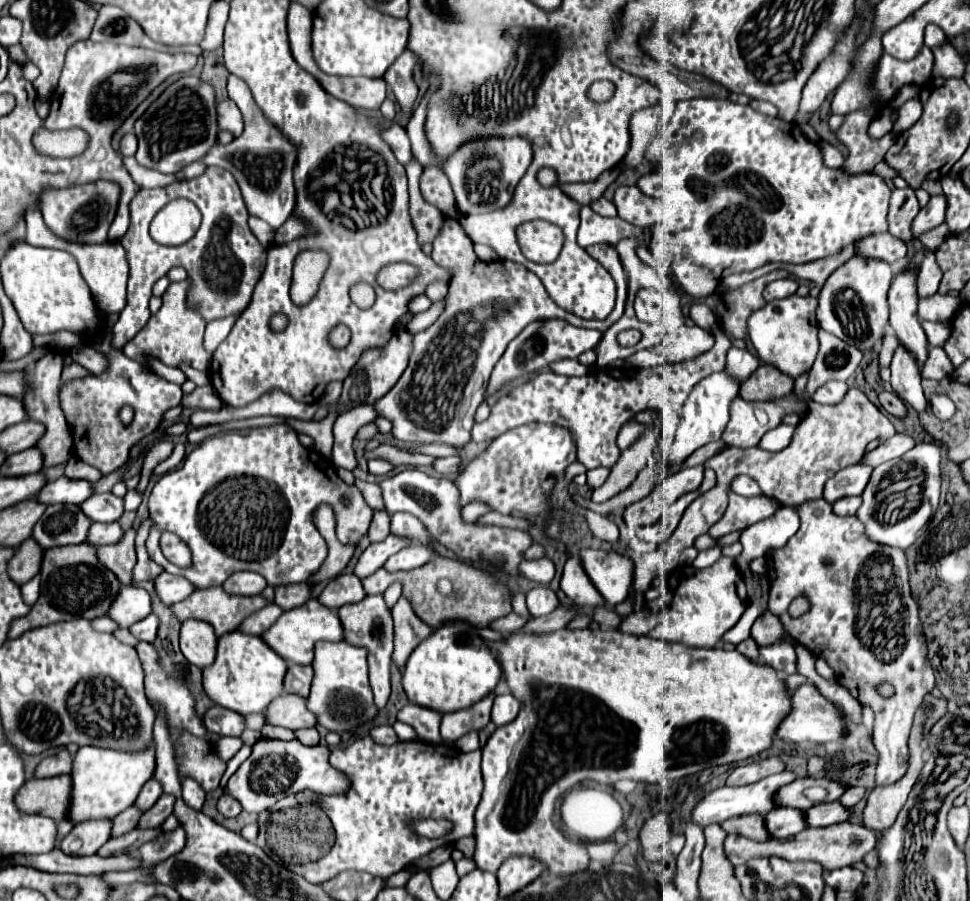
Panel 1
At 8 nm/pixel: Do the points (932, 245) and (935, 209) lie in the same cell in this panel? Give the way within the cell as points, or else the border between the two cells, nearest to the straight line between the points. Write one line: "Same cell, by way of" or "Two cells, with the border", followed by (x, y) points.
Two cells, with the border (918, 238), (919, 235), (926, 233), (929, 229), (933, 229), (933, 227), (938, 227), (939, 225), (941, 225), (941, 223), (945, 222)

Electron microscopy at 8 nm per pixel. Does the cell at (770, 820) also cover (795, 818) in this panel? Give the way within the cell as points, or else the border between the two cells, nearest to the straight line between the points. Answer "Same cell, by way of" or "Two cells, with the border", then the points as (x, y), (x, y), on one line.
Same cell, by way of (782, 816)

